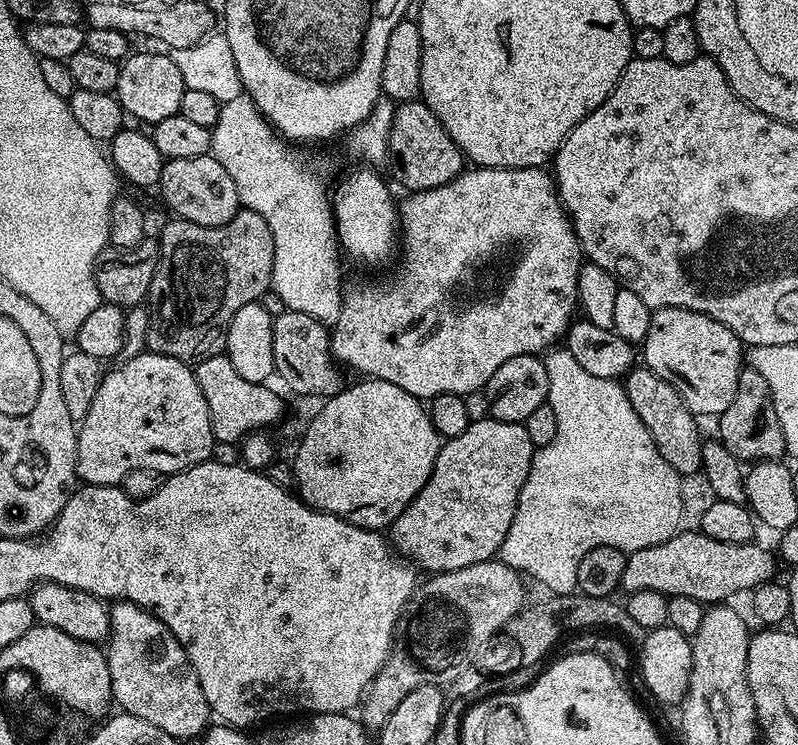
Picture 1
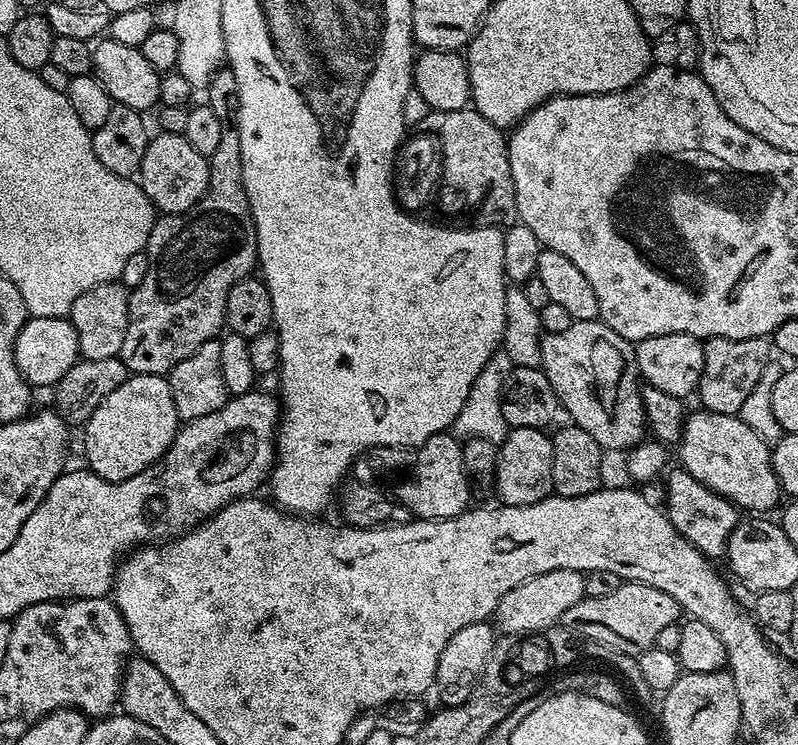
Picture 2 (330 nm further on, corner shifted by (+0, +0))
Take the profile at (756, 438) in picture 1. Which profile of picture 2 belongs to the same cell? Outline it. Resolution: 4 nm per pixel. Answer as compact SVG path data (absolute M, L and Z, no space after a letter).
M710 336L703 341L704 365L698 389L699 407L714 414L737 415L742 410L750 390L758 386L758 378L762 378L762 370L770 363L774 349L771 339L758 338L722 338Z

